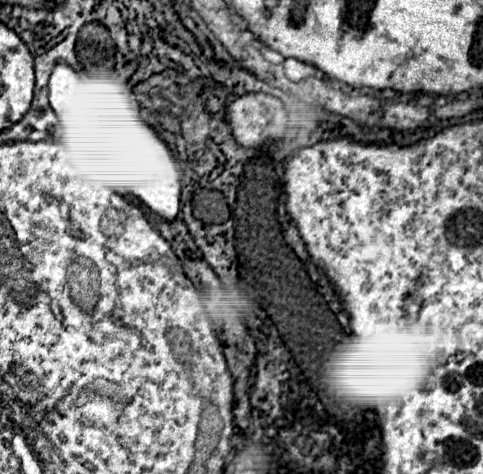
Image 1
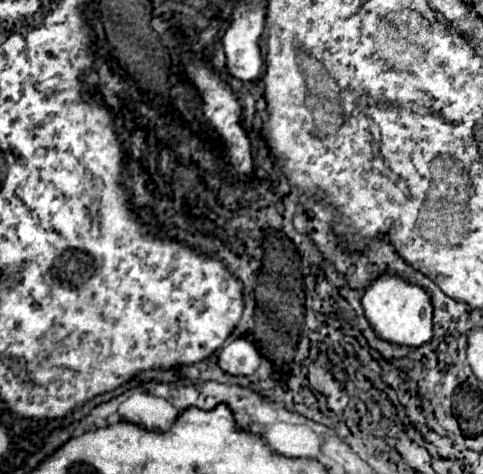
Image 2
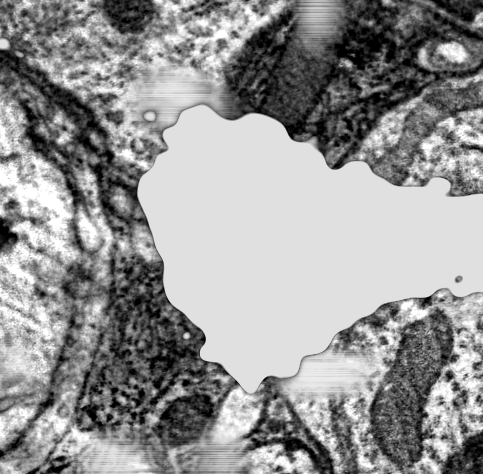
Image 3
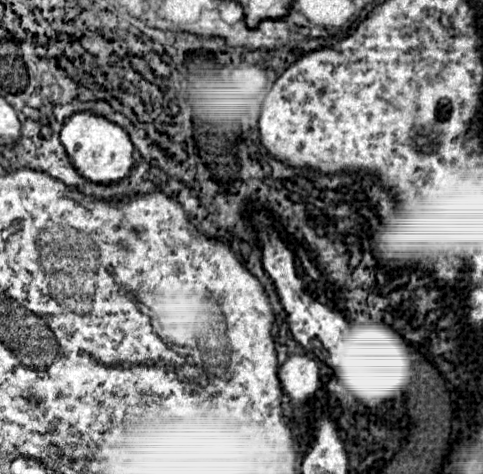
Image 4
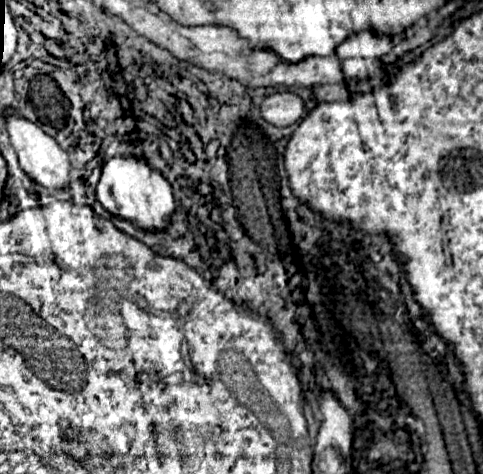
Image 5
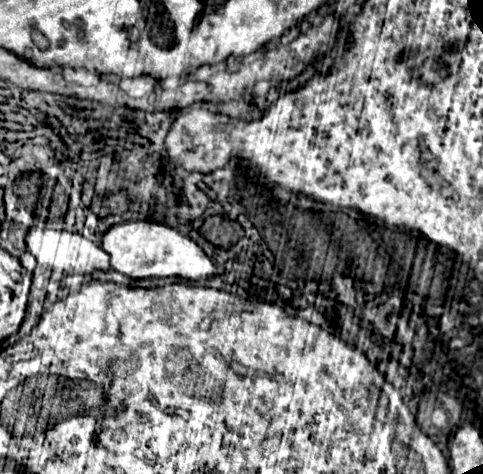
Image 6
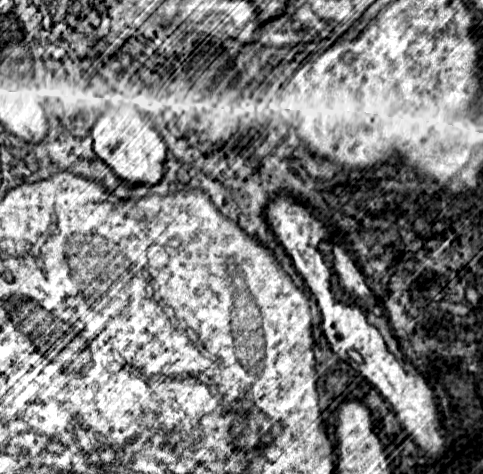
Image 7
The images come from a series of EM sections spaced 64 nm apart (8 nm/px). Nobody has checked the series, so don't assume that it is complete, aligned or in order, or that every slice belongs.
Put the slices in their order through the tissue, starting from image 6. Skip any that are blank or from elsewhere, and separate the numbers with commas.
6, 1, 3, 5, 2, 4, 7

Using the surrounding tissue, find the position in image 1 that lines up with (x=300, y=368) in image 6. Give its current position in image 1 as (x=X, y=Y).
(x=172, y=360)

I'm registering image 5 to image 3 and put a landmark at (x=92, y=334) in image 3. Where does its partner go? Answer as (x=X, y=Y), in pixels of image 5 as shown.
(x=159, y=45)

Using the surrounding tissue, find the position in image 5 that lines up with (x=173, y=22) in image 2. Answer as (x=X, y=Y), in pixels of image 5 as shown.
(x=404, y=427)

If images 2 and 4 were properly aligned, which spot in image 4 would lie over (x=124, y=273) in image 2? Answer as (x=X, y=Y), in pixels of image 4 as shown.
(x=375, y=145)

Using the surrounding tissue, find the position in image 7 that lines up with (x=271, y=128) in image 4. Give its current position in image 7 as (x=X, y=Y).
(x=305, y=136)

